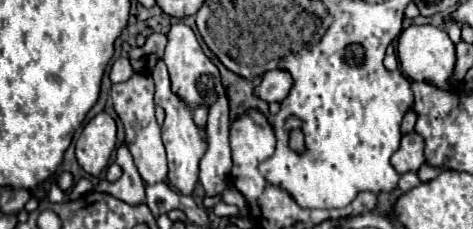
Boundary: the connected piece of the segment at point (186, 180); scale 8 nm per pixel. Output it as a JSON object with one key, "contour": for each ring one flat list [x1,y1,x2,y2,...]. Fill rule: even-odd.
{"contour":[[162,58,156,62,156,66,152,70,152,78,154,78,154,84,156,84,154,102,156,102,156,106,164,108,164,112,166,112,166,120,162,124,162,142,166,146,166,154,168,154,168,182,180,194,192,194,192,190,198,182,198,162,200,162,202,154,206,152,204,132,194,124,190,108,172,92,168,68,166,68]]}

